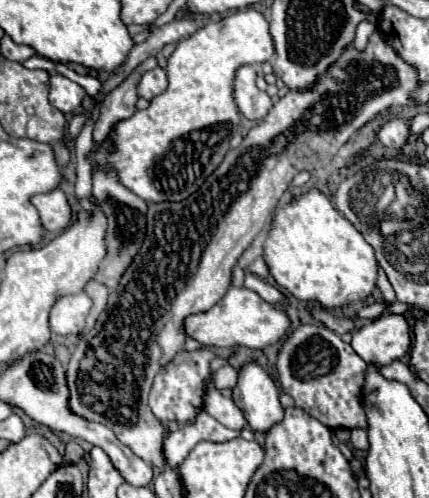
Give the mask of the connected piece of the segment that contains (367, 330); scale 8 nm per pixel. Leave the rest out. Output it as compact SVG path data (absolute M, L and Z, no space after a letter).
M388 314L372 320L352 334L354 352L376 368L402 358L410 348L410 326L404 316Z

